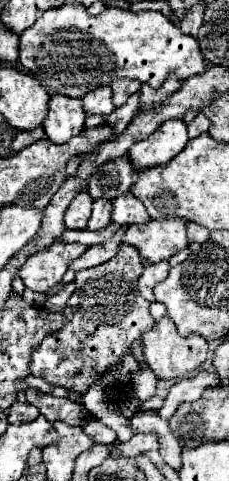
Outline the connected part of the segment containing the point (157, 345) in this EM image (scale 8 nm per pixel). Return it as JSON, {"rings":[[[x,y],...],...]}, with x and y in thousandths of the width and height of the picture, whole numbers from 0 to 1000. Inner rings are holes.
{"rings":[[[734,657],[681,665],[672,669],[672,682],[646,686],[638,694],[620,694],[620,723],[629,723],[629,748],[638,748],[646,765],[690,786],[812,786],[908,740],[908,711],[882,699],[865,699],[865,694],[786,699]]]}

